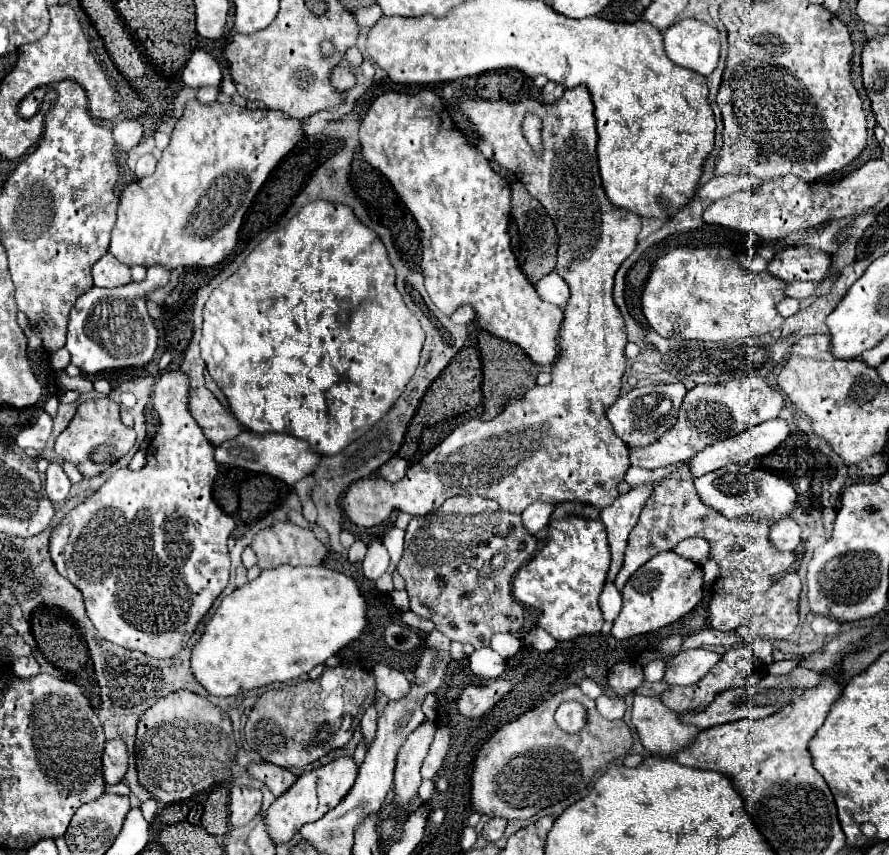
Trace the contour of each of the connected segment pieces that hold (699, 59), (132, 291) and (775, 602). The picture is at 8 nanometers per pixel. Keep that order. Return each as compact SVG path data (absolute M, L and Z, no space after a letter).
M686 18L664 32L664 50L674 64L708 76L718 66L720 36L716 28Z
M162 266L148 268L148 276L144 282L130 282L118 288L90 288L76 300L76 306L70 312L68 322L68 340L66 348L72 356L72 364L76 364L84 374L96 374L102 370L128 368L128 366L144 366L152 360L158 332L152 324L152 318L146 312L146 290L166 286L170 280L170 270Z
M662 480L660 484L654 486L654 492L642 510L638 524L630 532L624 566L618 572L614 584L618 590L622 590L626 580L650 558L654 558L660 552L672 550L678 542L686 540L686 538L698 536L698 538L704 538L710 542L710 558L716 560L720 566L720 574L714 580L714 592L712 592L712 598L708 604L710 626L716 630L736 630L740 626L746 626L752 628L752 632L754 632L752 640L756 638L786 640L798 626L798 600L800 600L802 582L800 582L798 574L792 572L792 560L796 560L796 552L782 552L782 550L774 548L774 544L770 542L770 536L768 536L770 526L772 526L772 522L762 522L762 520L754 522L750 518L726 518L726 516L718 514L710 506L702 504L692 480Z

